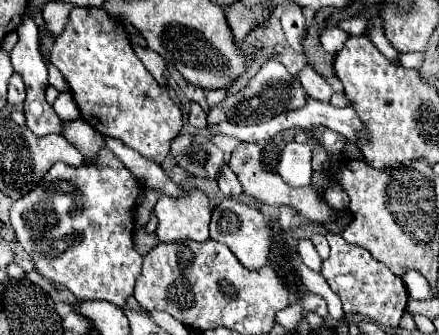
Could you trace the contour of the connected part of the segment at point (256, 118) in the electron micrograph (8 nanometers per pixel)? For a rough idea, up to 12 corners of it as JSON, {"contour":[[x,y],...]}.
{"contour":[[269,59],[211,107],[209,123],[257,125],[307,103],[305,89]]}

